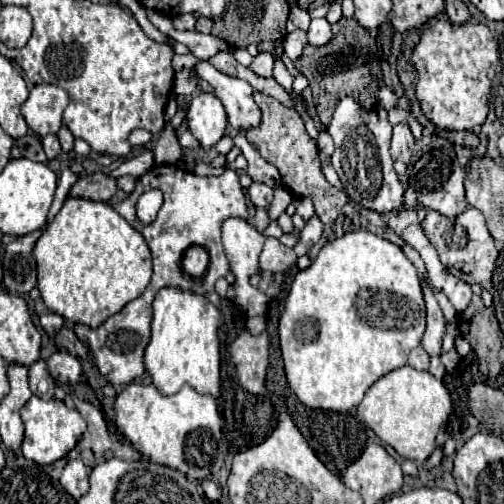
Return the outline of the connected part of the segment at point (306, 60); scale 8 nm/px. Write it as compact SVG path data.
M339 19L333 25L333 37L327 45L319 49L305 47L301 59L295 61L295 67L301 75L309 79L313 91L315 111L323 127L329 125L335 105L343 97L353 97L363 109L377 109L377 89L381 85L381 67L377 57L377 43L355 19Z

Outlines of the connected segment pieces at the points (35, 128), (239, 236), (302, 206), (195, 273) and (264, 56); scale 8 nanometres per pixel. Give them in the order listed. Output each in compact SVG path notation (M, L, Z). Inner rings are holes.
M35 85L29 99L21 105L21 113L29 129L37 137L59 133L61 117L67 107L67 93L57 85Z
M231 217L223 223L225 255L229 259L231 273L235 275L235 283L249 283L249 279L261 271L259 255L269 235L271 233L267 231L259 233L241 219Z
M299 197L299 199L295 199L293 203L295 203L295 207L297 207L297 213L299 213L305 221L309 221L309 219L315 215L315 209L313 209L313 205L311 205L309 199Z
M193 245L185 251L183 255L183 271L191 277L201 277L205 275L207 271L207 265L209 265L209 255L203 247L199 245Z
M259 53L251 67L249 67L253 73L257 73L259 77L273 77L273 55L271 53Z

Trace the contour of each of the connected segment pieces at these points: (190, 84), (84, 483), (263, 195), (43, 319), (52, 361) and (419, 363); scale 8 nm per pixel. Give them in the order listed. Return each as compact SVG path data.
M185 69L185 71L179 71L175 75L175 81L173 81L173 91L177 95L191 95L193 91L197 89L197 77L191 69Z
M69 461L61 473L61 485L63 489L73 497L73 499L81 499L87 489L89 489L89 475L91 469L83 465L83 461Z
M251 183L249 199L255 203L255 207L269 207L273 199L273 189L265 183Z
M45 313L45 315L39 315L39 323L51 335L51 333L55 333L55 329L61 329L65 325L65 319L55 313Z
M61 349L61 351L55 351L47 359L47 371L57 383L73 385L73 383L79 381L81 363L73 355L69 355L65 349Z
M415 347L411 353L409 353L409 361L407 361L411 367L415 367L417 371L427 371L429 369L429 355L425 353L423 347Z

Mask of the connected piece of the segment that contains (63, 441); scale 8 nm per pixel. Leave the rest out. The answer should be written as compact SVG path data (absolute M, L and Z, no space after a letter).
M33 395L21 409L21 419L25 423L25 439L21 445L21 453L25 459L35 461L37 465L51 465L63 459L71 449L75 449L75 445L85 433L85 421L79 411L69 409L63 401L57 399L43 401Z

